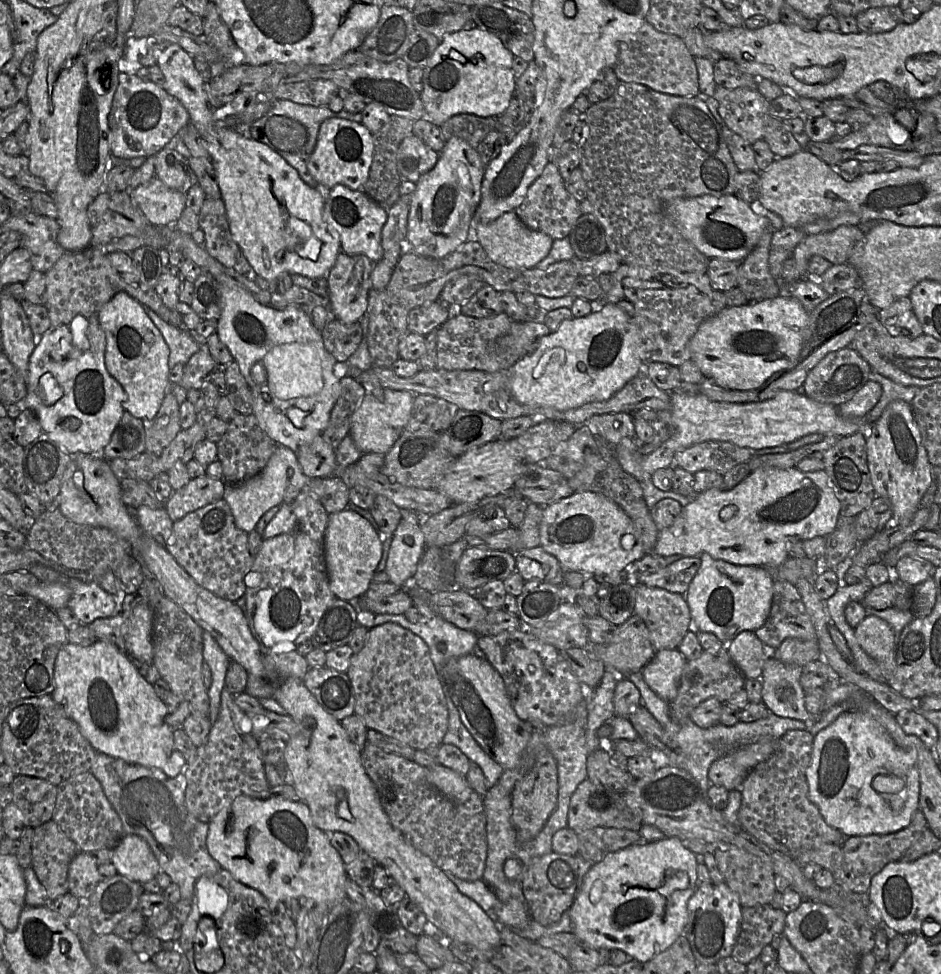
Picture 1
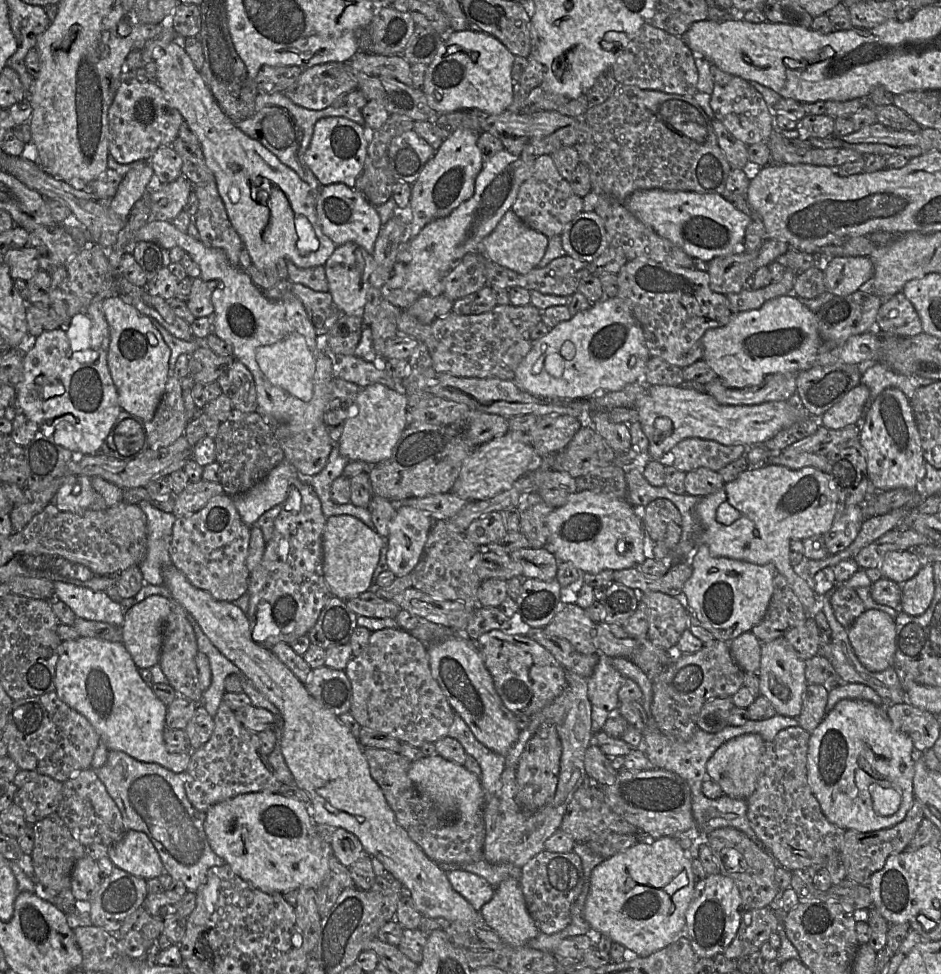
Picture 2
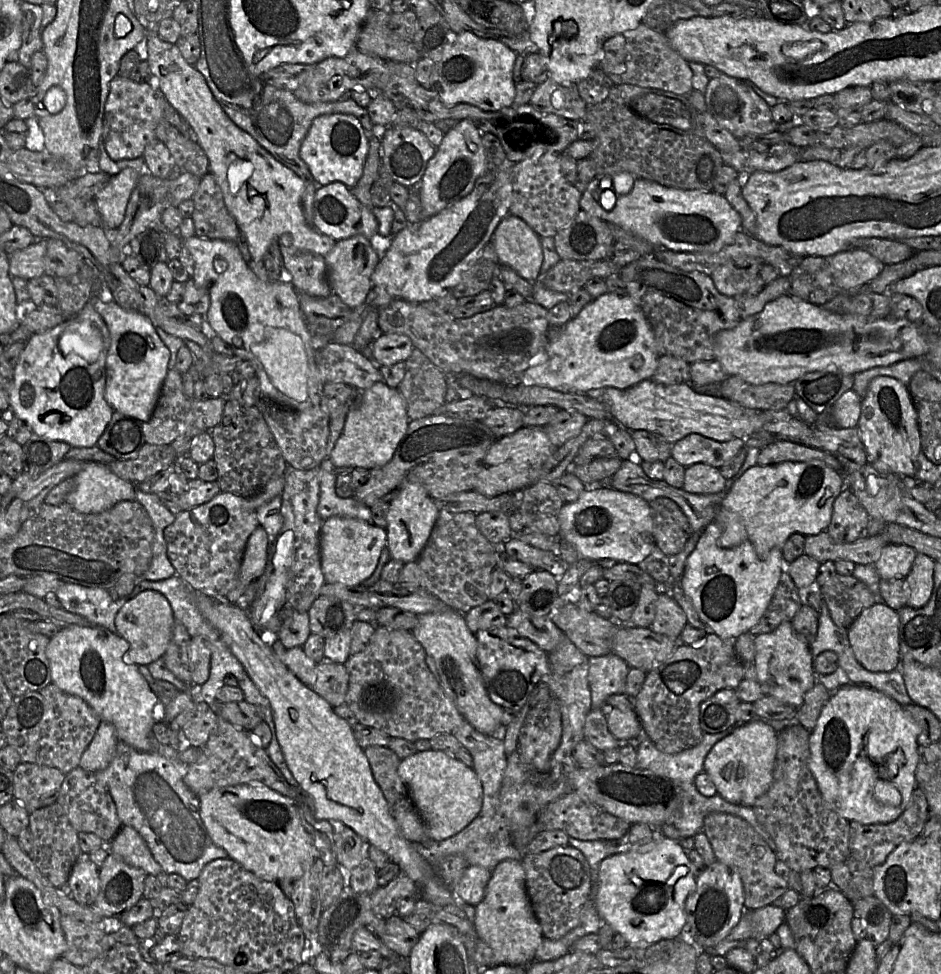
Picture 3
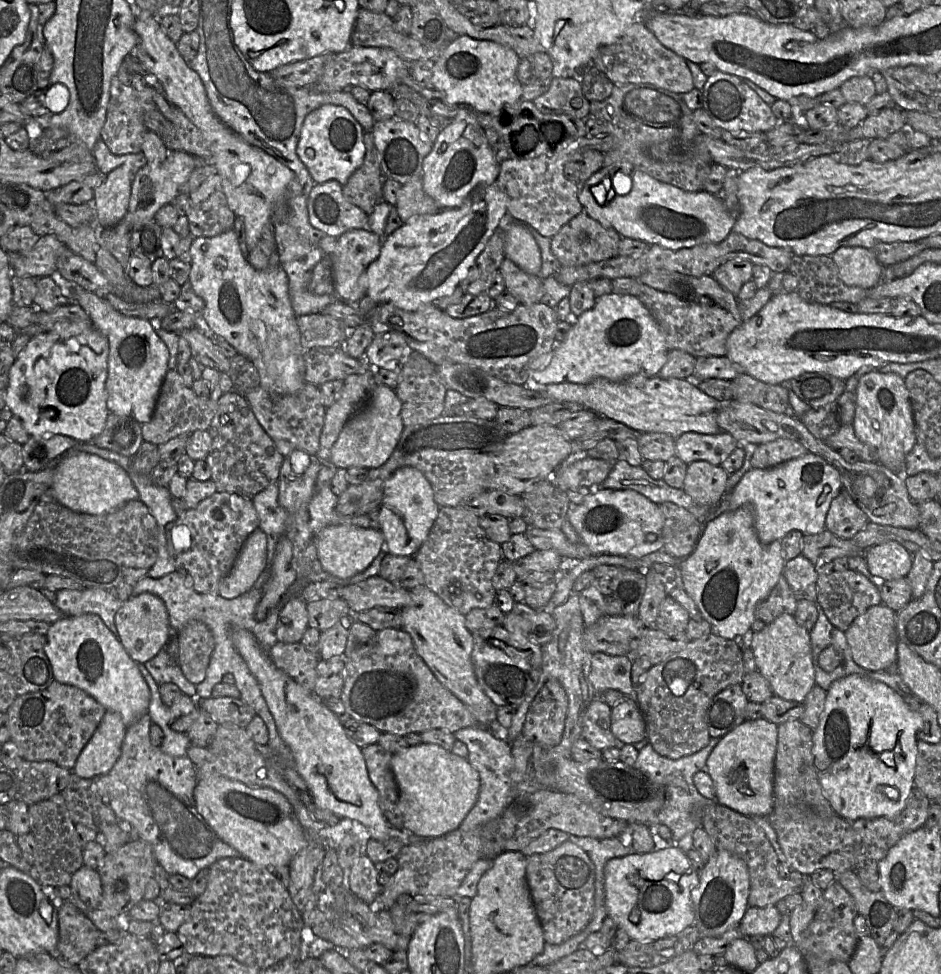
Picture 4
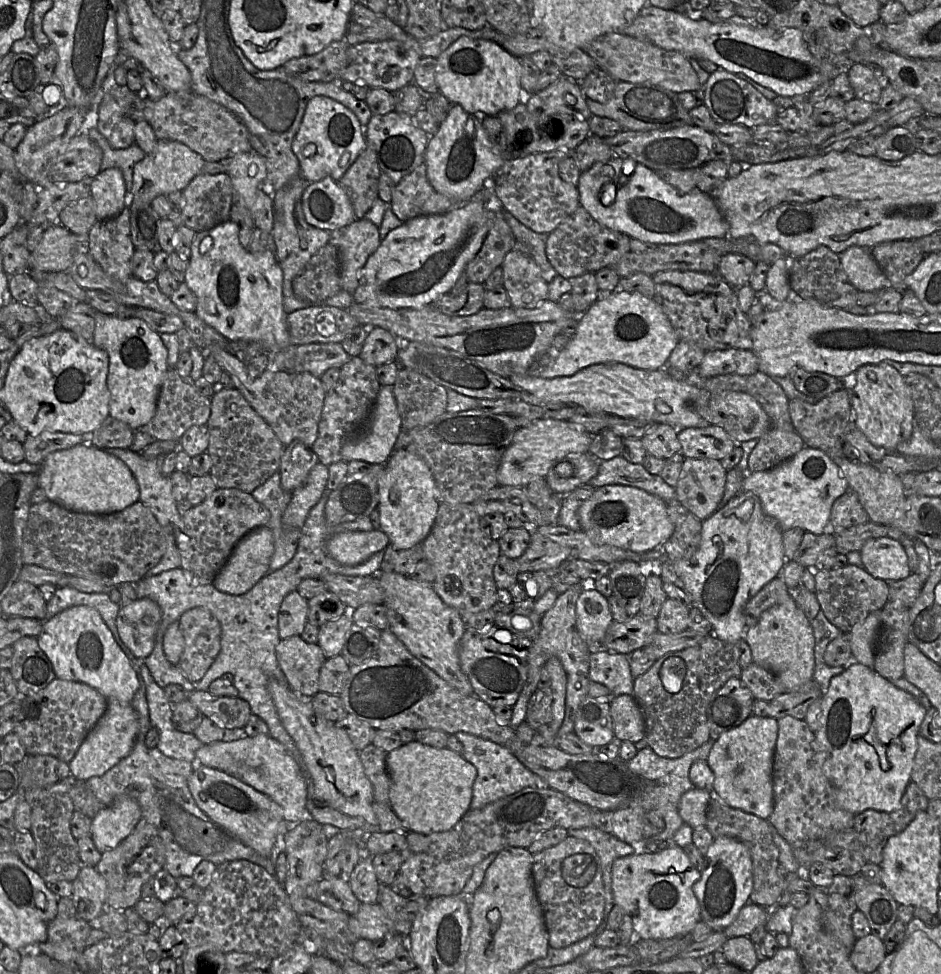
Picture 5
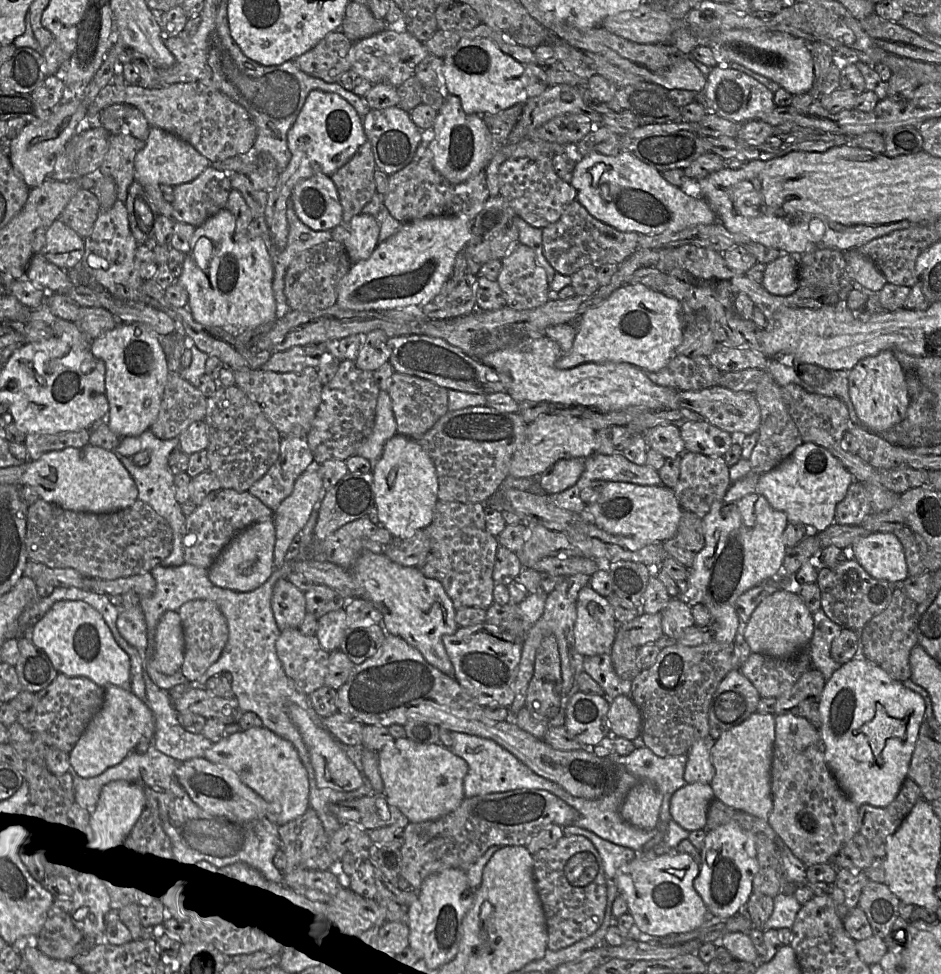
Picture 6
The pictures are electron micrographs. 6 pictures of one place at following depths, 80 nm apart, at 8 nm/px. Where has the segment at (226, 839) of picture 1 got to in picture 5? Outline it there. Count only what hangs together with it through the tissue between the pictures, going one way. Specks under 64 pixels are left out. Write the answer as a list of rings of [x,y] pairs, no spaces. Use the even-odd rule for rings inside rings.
[[[194,765],[193,772],[188,779],[188,786],[196,805],[201,811],[213,822],[220,825],[225,831],[261,856],[269,857],[271,855],[277,835],[282,833],[284,836],[290,826],[284,821],[282,808],[276,802],[272,801],[267,795],[258,792],[250,785],[221,770],[203,765]]]

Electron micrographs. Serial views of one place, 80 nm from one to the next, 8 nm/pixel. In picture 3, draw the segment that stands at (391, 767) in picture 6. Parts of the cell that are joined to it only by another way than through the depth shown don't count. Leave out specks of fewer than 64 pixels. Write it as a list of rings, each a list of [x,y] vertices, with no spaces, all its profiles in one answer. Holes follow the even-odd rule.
[[[417,751],[400,761],[398,775],[425,824],[429,839],[449,839],[469,825],[481,810],[483,790],[476,772],[443,751]]]

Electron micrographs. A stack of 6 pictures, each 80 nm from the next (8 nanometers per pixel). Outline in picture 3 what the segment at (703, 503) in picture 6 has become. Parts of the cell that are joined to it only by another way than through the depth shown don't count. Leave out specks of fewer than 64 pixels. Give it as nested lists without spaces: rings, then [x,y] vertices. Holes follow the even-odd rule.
[[[696,463],[686,467],[683,489],[693,494],[724,493],[726,482],[719,468]]]

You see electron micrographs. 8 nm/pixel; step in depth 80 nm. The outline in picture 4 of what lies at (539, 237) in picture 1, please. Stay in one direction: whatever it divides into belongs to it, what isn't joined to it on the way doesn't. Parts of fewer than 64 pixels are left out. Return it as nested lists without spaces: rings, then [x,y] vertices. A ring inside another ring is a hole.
[[[514,223],[502,230],[505,258],[510,259],[525,272],[540,276],[541,251],[529,227],[523,223]]]

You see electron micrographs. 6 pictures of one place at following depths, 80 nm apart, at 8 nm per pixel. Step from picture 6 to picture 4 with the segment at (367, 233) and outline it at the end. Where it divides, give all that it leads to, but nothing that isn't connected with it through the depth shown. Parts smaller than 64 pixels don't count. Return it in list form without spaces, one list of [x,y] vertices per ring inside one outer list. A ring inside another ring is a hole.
[[[353,229],[338,237],[335,250],[329,256],[332,264],[335,294],[347,304],[353,304],[366,296],[365,271],[381,252],[382,240],[370,229]]]

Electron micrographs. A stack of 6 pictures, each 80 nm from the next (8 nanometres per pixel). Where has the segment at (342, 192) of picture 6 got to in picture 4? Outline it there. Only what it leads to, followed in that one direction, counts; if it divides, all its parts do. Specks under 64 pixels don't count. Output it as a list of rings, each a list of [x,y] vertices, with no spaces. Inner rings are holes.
[[[371,131],[364,132],[364,144],[366,151],[363,164],[343,185],[343,194],[350,203],[370,215],[375,205],[382,200],[383,174]]]

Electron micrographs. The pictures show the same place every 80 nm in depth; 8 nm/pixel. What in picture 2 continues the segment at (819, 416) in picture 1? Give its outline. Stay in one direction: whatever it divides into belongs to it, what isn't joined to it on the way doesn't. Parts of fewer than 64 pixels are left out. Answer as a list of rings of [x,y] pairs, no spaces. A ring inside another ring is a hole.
[[[647,385],[644,395],[634,407],[649,441],[650,460],[661,460],[677,443],[686,438],[714,440],[723,445],[761,445],[808,415],[805,409],[794,408],[788,401],[723,405],[706,392],[666,385]]]

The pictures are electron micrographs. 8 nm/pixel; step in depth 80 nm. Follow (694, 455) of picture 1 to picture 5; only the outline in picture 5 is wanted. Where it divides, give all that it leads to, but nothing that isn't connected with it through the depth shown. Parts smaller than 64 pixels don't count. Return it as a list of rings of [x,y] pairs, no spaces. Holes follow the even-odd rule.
[[[707,424],[678,431],[681,453],[685,458],[725,459],[737,444],[722,428]]]

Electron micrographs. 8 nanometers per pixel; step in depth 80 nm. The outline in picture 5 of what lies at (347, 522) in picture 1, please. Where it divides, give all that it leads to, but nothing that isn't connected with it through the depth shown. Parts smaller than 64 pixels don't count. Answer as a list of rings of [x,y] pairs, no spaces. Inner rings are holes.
[[[381,529],[345,531],[333,535],[326,543],[328,554],[341,564],[354,566],[390,545],[388,535]]]

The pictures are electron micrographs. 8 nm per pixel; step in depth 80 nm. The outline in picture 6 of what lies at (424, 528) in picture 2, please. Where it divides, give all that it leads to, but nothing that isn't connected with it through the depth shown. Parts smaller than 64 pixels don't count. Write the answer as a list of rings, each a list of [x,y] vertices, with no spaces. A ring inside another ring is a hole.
[[[395,434],[385,443],[372,473],[379,526],[386,528],[393,537],[410,538],[431,523],[439,500],[437,473],[432,459],[417,440]]]

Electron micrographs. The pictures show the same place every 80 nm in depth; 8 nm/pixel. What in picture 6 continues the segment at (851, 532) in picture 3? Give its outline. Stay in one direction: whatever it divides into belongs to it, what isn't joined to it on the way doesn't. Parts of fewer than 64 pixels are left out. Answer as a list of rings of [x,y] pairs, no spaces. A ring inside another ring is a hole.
[[[854,480],[845,497],[836,505],[834,523],[840,525],[860,525],[872,513],[866,486]]]

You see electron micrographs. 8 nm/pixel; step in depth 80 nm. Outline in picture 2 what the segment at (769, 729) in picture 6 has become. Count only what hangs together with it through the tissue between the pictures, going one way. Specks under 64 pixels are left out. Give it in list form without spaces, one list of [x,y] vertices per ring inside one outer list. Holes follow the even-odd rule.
[[[750,733],[737,736],[722,744],[706,764],[707,776],[722,788],[724,794],[732,798],[747,799],[755,791],[757,779],[762,771],[762,758],[767,743],[759,734]]]

